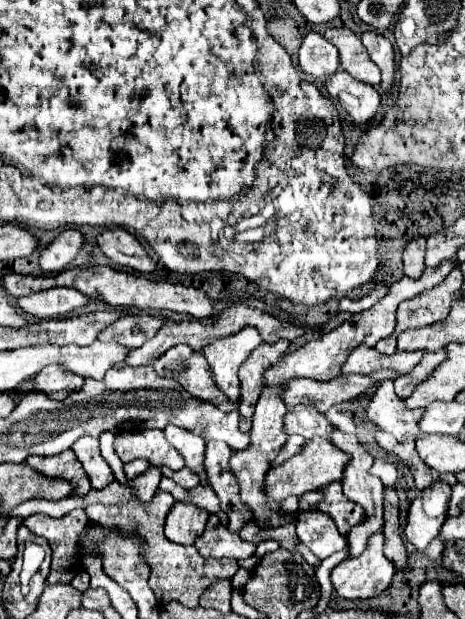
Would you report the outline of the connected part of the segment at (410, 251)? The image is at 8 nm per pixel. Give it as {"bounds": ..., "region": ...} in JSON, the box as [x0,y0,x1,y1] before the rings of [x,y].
{"bounds":[403,238,425,280],"region":[[[425,238],[411,240],[403,250],[403,264],[405,264],[405,276],[417,280],[421,278],[425,270]]]}

